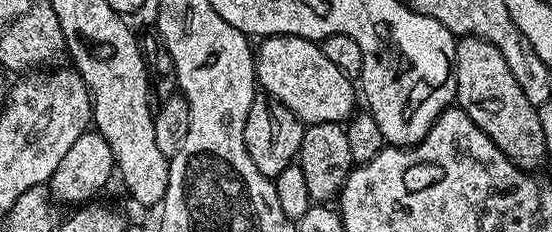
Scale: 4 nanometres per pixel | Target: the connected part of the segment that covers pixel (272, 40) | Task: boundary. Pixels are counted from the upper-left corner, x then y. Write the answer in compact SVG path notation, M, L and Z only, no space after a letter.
M276 34L266 36L261 39L262 43L257 43L256 57L254 60L254 73L259 87L262 86L269 97L276 99L280 104L284 104L298 117L303 124L311 122L336 122L345 123L350 115L355 113L354 94L356 98L356 86L352 83L351 75L340 72L328 56L324 56L321 45L317 42L309 42L307 38L297 38L287 34Z

